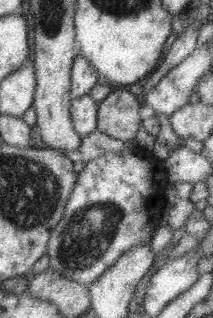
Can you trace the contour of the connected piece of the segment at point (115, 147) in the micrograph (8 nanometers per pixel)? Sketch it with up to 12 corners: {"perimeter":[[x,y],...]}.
{"perimeter":[[97,128],[81,135],[81,144],[64,155],[86,163],[103,153],[117,152],[126,141]]}

